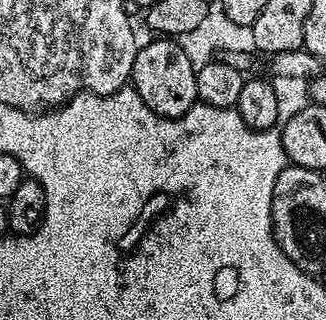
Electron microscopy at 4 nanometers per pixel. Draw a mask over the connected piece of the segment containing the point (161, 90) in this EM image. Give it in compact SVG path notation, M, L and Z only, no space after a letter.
M172 37L153 38L152 43L137 50L130 83L148 108L163 119L181 119L198 102L196 70Z

